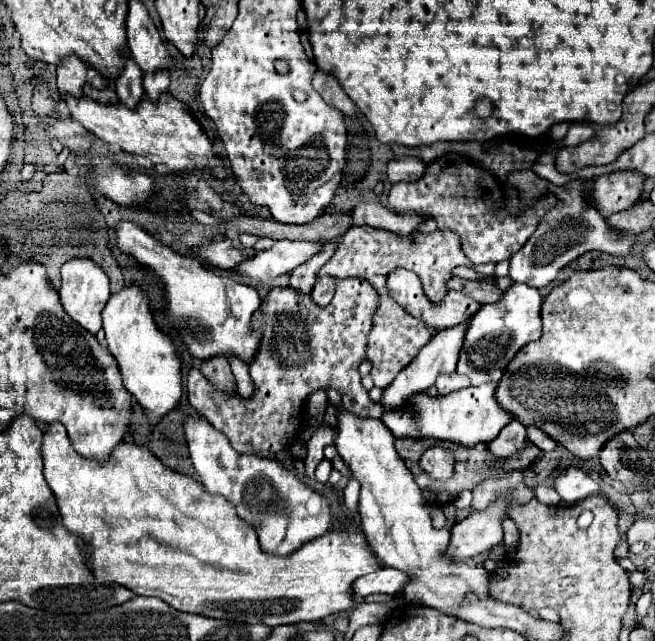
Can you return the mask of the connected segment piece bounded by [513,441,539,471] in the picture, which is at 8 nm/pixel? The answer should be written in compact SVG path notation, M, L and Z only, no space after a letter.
M529 441L527 449L525 449L523 453L519 453L519 455L515 455L515 467L513 467L513 469L525 471L525 469L527 469L535 459L537 459L537 455L539 455L539 449Z

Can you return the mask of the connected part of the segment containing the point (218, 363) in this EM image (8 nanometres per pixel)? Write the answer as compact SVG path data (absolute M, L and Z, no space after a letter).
M215 357L209 361L201 363L201 373L215 385L215 389L231 389L231 385L235 385L229 361L223 357Z

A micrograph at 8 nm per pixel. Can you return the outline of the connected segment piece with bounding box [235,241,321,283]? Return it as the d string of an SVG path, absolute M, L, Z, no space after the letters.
M277 241L269 251L257 253L253 259L243 261L235 273L243 281L269 281L273 277L285 275L297 265L309 261L315 253L321 251L321 243L295 243L295 241Z

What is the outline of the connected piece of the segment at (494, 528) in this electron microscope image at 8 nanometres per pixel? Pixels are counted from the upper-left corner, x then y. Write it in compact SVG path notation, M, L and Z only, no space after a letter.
M497 499L485 511L475 511L467 519L455 523L447 545L447 557L461 561L495 547L503 539L501 521L507 517L507 505L505 499Z

